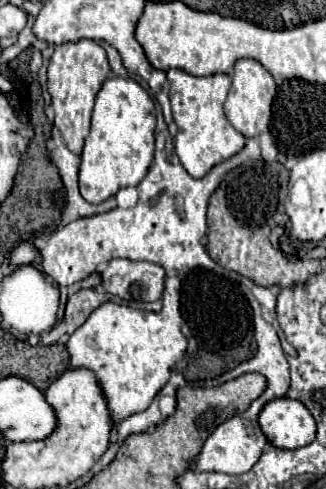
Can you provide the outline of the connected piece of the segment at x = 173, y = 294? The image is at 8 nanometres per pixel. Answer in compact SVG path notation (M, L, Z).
M179 276L165 280L163 308L159 312L103 302L91 312L85 324L71 334L71 340L67 342L71 366L85 366L93 370L107 396L107 404L115 418L111 442L118 441L116 425L135 412L143 412L153 402L155 394L167 384L171 368L189 350L189 338L183 334L185 320L179 310L179 290Z

